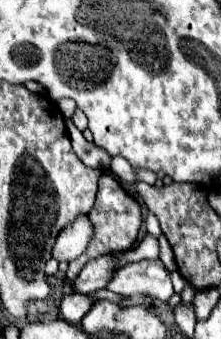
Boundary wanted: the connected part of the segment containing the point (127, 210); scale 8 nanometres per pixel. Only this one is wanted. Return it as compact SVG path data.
M103 173L103 175L101 175L101 179L99 179L99 191L97 191L97 201L95 201L95 205L93 205L93 209L89 211L87 217L89 217L91 223L93 223L93 237L91 237L91 243L89 243L87 253L83 253L79 259L75 259L75 261L69 263L67 283L71 283L71 281L79 275L79 271L81 271L93 257L131 249L133 243L135 243L135 239L137 239L137 235L139 235L141 223L143 223L143 215L141 215L139 203L125 193L125 189L119 185L119 181L117 181L111 173Z

